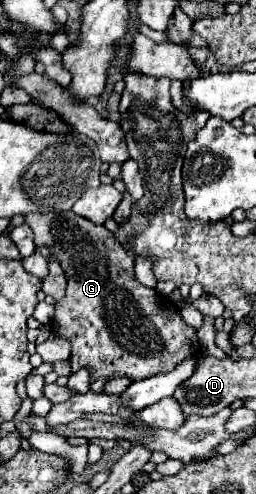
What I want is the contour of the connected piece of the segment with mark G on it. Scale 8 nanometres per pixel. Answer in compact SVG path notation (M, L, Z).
M46 212L46 214L26 214L26 224L32 228L34 232L34 244L36 246L50 246L50 250L54 252L56 260L60 262L66 278L68 278L68 288L66 288L66 296L56 304L56 312L54 312L54 332L62 338L68 338L70 344L72 344L72 360L70 360L70 366L72 366L72 372L78 372L80 368L88 368L90 370L90 378L92 382L98 380L98 378L106 378L106 380L112 380L112 378L120 378L120 376L126 376L130 380L144 380L146 376L156 376L158 372L170 372L170 368L176 368L178 364L182 364L182 360L188 360L190 356L196 354L198 350L198 338L196 338L196 328L188 326L178 308L164 296L158 296L154 292L154 288L146 288L142 284L138 284L136 276L134 276L134 254L126 252L112 236L112 232L108 232L102 224L94 224L74 212Z

